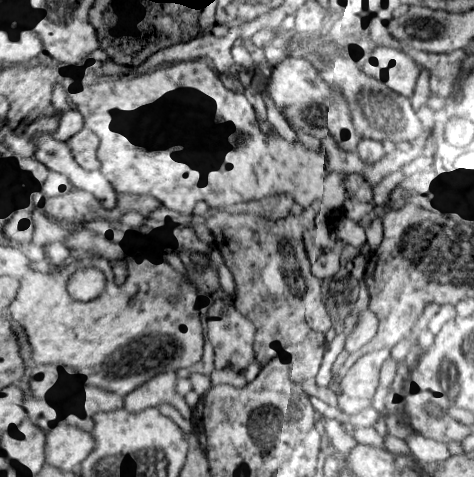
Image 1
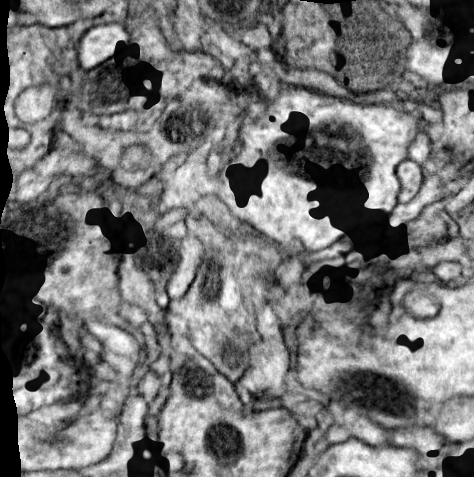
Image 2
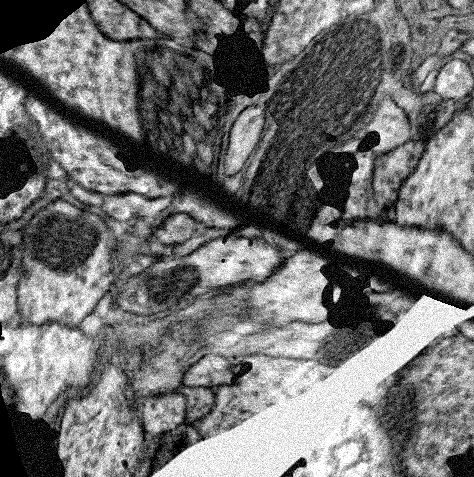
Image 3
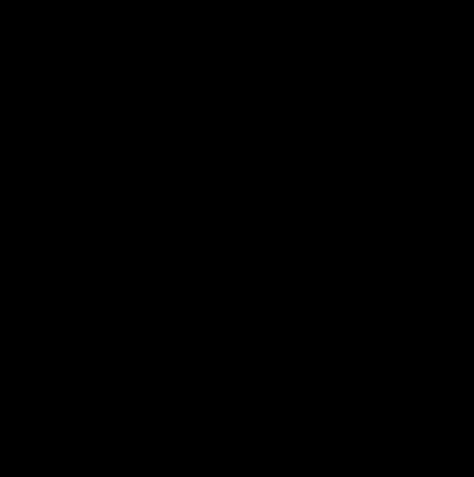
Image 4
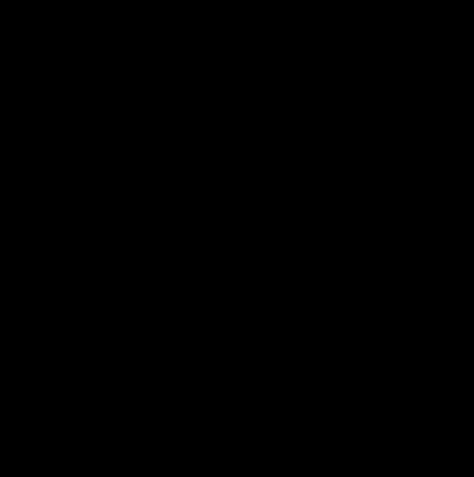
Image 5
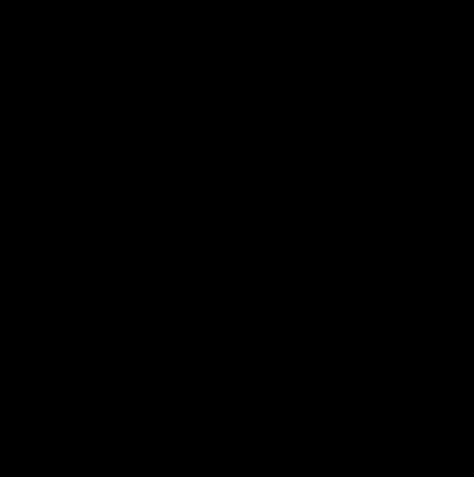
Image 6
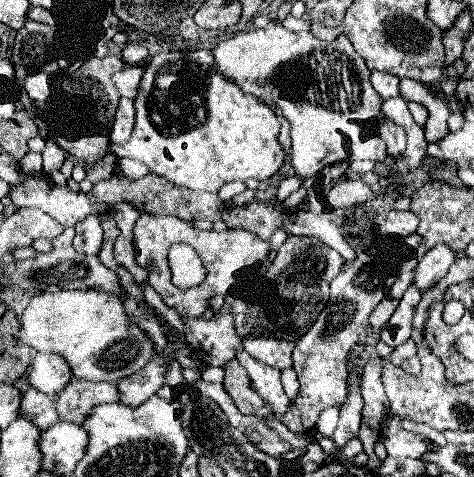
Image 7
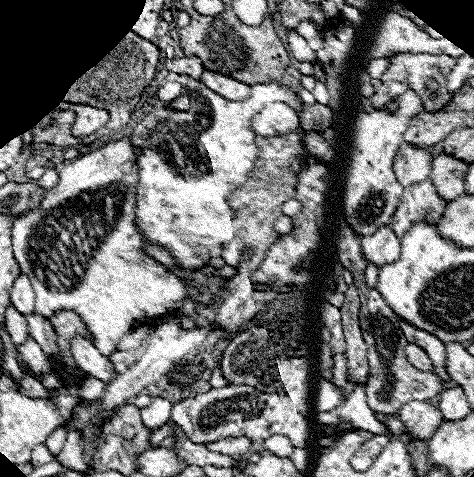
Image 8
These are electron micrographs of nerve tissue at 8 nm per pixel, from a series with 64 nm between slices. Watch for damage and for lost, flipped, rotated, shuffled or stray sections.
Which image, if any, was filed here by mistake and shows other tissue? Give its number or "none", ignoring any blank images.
3

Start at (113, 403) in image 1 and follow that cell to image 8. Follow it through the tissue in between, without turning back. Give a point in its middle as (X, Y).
(421, 202)

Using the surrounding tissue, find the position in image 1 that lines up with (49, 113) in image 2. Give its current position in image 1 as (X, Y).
(438, 138)

